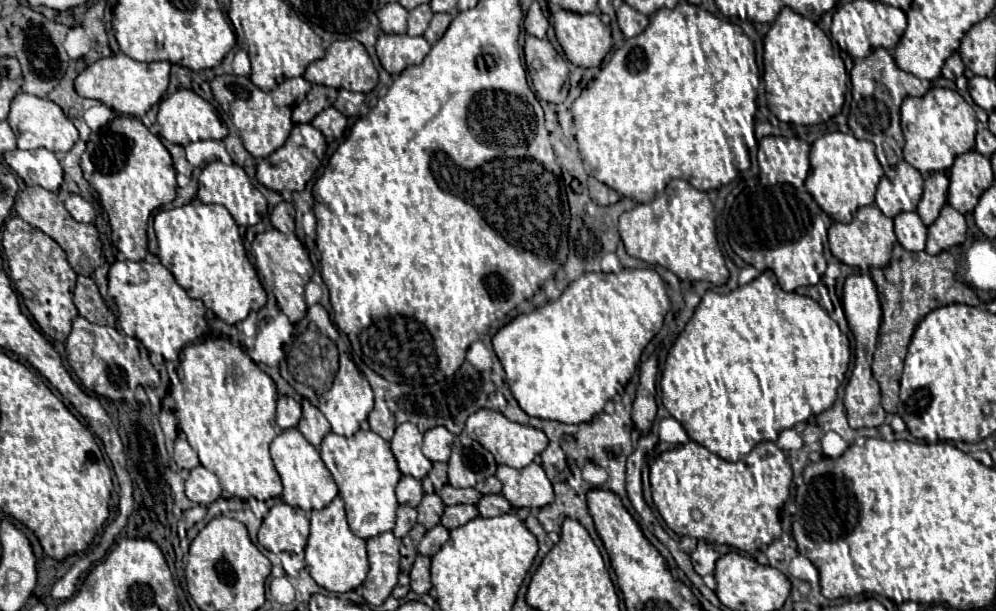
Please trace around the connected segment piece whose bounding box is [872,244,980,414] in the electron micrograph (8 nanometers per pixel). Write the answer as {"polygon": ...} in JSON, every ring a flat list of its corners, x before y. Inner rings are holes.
{"polygon":[[896,244,890,266,884,270,872,270,872,278,880,292,882,308,882,322,876,352,874,352,874,362,872,362,872,374,880,384,884,410,894,414,898,406,902,366,904,366,908,342,916,326,924,320,926,314,930,314,936,308,956,304,956,302,978,306,980,300,970,286,956,280,956,260,948,252,930,256,926,252,908,252,900,244]]}

